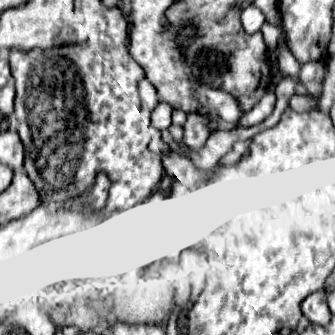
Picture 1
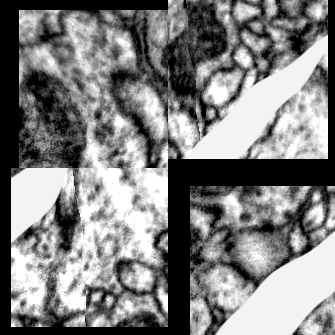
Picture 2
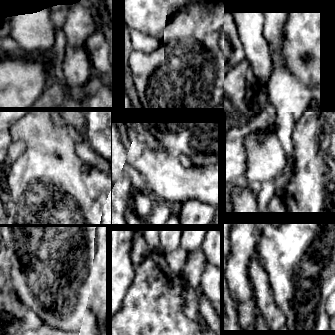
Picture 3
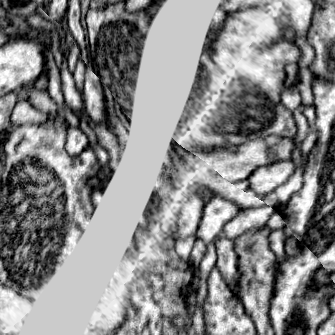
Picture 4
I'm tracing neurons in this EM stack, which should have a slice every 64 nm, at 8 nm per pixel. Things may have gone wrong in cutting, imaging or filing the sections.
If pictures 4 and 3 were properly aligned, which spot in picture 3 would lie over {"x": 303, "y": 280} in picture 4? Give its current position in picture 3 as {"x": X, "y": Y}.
{"x": 300, "y": 254}

